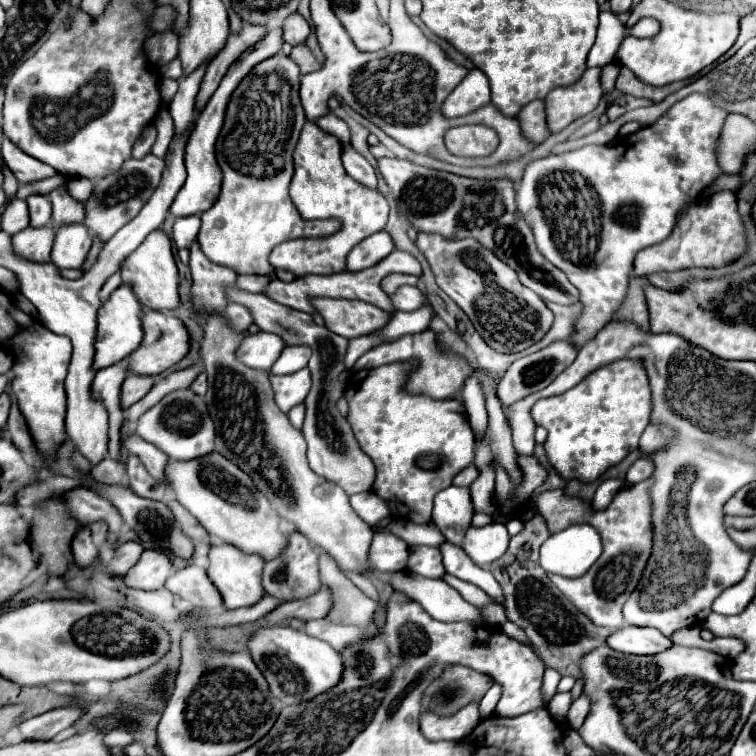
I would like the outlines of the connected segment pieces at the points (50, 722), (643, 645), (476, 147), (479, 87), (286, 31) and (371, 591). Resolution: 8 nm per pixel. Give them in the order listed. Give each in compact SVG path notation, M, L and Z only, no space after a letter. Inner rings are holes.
M73 706L55 708L55 710L41 714L41 716L25 720L19 726L19 730L25 740L51 740L59 732L71 728L83 714L85 714L85 710L73 708Z
M623 626L607 638L607 646L625 654L657 654L671 646L671 640L655 628Z
M455 126L445 132L445 144L457 156L489 156L499 144L498 136L491 129L472 126Z
M473 68L461 84L451 92L451 96L443 102L443 114L447 118L465 116L489 102L489 82L487 76Z
M293 12L291 16L285 18L285 22L283 22L283 40L285 42L289 42L291 46L301 44L301 42L305 42L307 34L309 34L309 24L299 12Z
M343 572L360 590L367 595L369 598L373 600L379 601L379 595L378 592L371 582L370 579L368 579L364 575L355 574L353 572Z

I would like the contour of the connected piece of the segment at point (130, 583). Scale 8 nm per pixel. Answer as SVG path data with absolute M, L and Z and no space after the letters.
M145 550L139 562L123 576L123 582L127 588L135 590L161 590L171 572L173 568L167 554Z

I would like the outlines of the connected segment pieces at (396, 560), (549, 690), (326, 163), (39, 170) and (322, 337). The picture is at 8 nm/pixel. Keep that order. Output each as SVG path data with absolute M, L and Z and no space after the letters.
M386 531L375 532L369 552L369 560L379 572L395 572L407 566L409 546L394 534Z
M545 670L545 678L543 678L543 706L547 708L551 698L557 694L557 684L559 684L559 674L555 670Z
M305 122L297 148L293 152L295 158L295 176L291 182L291 200L295 202L299 214L305 220L313 218L337 218L341 222L339 232L325 238L303 238L303 240L287 240L275 246L269 254L269 262L275 270L293 272L297 278L305 274L331 274L347 268L347 254L353 246L357 246L367 236L379 232L387 224L389 206L387 200L371 188L355 182L341 164L341 142L323 132L315 122Z
M3 138L1 152L3 152L5 164L21 182L33 182L33 180L39 180L45 176L55 176L55 170L51 166L47 166L45 162L25 154L9 138Z
M235 284L225 288L225 292L227 292L229 302L243 304L249 308L249 312L253 316L253 324L257 324L259 330L277 334L285 344L307 344L313 348L313 356L309 360L309 370L313 372L313 386L305 398L307 414L305 414L305 424L303 424L309 466L319 476L341 486L347 492L347 496L371 490L373 480L375 480L375 464L371 462L371 458L367 454L363 454L349 422L335 408L335 402L343 396L343 390L345 390L345 386L339 384L337 376L345 370L343 356L345 356L345 348L347 348L347 338L329 332L325 326L317 326L309 314L291 310L283 304L275 304L273 300L267 300L267 296L263 296L263 294L253 294L253 292L241 290Z

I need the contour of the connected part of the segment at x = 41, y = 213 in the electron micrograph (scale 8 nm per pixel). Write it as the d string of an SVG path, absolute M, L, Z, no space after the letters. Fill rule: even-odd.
M31 194L27 198L29 204L29 214L31 214L31 224L41 228L51 222L51 202L43 194Z

